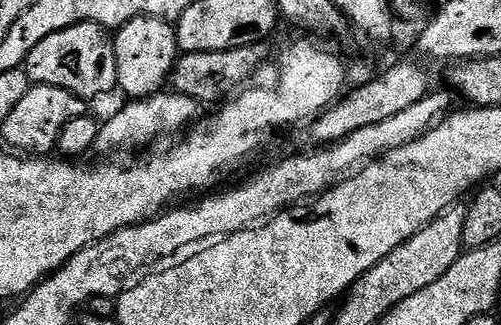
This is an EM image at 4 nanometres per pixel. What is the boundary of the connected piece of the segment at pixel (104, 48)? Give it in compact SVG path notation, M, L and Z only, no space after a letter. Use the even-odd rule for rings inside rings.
M77 23L44 37L44 41L40 41L36 49L32 49L24 70L28 73L31 84L43 83L68 89L68 93L87 101L98 99L118 87L114 41L111 32L98 23Z

